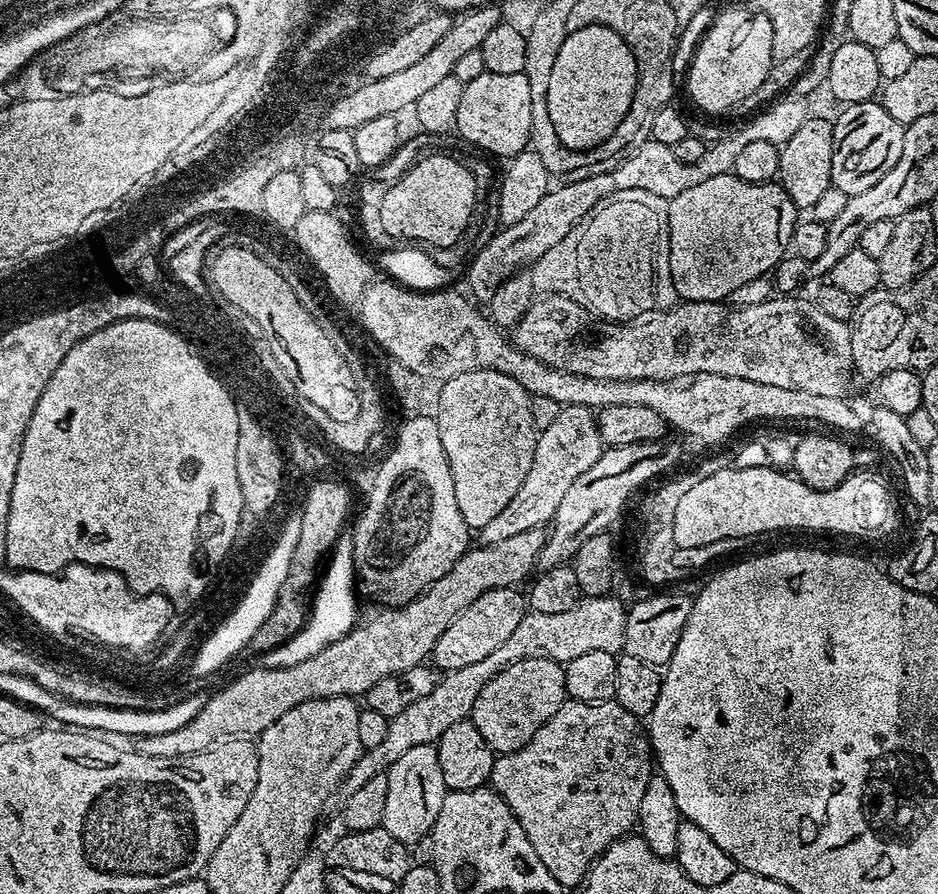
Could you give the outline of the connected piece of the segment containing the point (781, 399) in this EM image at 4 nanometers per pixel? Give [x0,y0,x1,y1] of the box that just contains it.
[359,278,836,444]

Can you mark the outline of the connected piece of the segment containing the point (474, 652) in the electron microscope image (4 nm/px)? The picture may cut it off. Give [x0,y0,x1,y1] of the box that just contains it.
[431,587,526,673]

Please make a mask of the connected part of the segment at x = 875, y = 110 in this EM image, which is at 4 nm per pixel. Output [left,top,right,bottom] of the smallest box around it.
[832,99,905,197]

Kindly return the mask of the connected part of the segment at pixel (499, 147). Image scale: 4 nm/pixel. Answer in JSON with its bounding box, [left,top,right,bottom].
[454,70,531,158]

